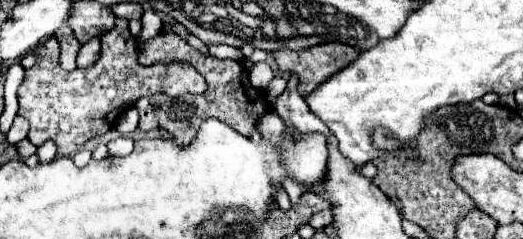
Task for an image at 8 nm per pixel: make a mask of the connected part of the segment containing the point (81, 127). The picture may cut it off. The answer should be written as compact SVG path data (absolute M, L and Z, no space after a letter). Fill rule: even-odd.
M118 18L116 26L102 36L102 52L100 58L94 66L86 70L72 70L64 72L60 68L59 55L60 46L56 38L48 38L42 46L36 48L38 62L26 70L26 78L18 90L18 100L20 100L20 110L18 116L26 118L30 122L30 132L28 140L36 146L42 146L46 140L54 140L58 146L60 156L74 156L78 150L82 150L82 144L94 136L100 136L114 128L116 120L120 114L124 114L130 106L134 106L140 98L164 92L172 98L179 98L182 94L200 94L206 90L204 78L186 64L154 64L154 66L140 66L136 60L136 48L134 48L134 36L128 30L128 20Z

